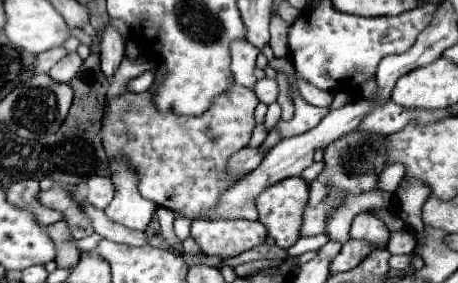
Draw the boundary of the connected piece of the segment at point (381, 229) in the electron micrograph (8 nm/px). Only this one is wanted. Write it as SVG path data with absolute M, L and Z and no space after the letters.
M360 212L354 216L350 234L352 234L352 238L362 238L362 240L376 244L378 248L384 248L388 238L390 238L386 224L370 212Z

